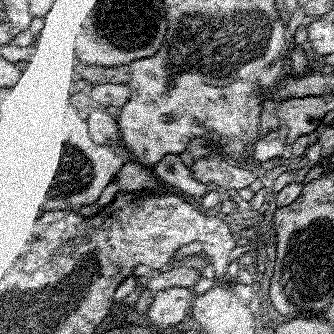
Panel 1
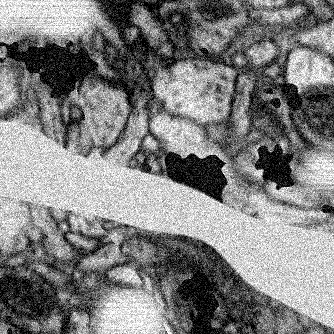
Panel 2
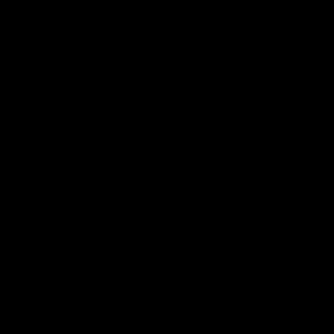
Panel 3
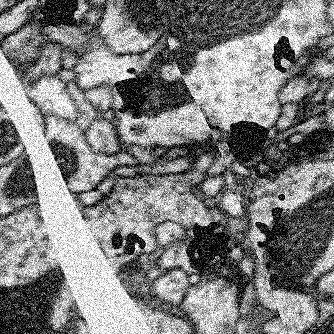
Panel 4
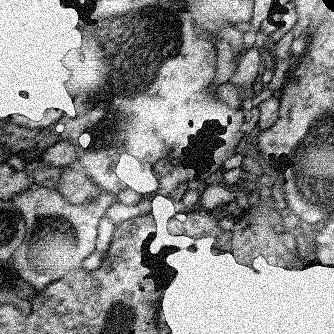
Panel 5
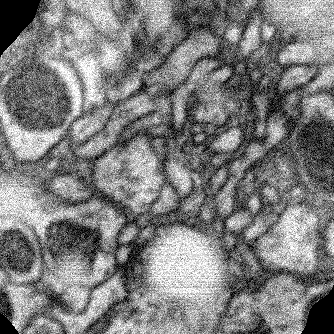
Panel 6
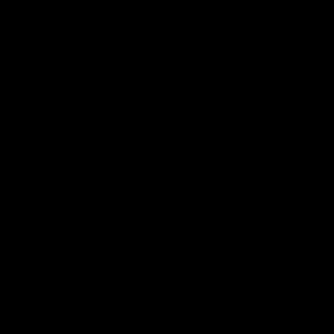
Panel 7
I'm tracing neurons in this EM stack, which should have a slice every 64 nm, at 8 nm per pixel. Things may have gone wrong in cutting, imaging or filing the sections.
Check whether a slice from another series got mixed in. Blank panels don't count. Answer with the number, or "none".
none

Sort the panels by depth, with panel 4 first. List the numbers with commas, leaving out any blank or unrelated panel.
4, 5, 1, 6, 2

